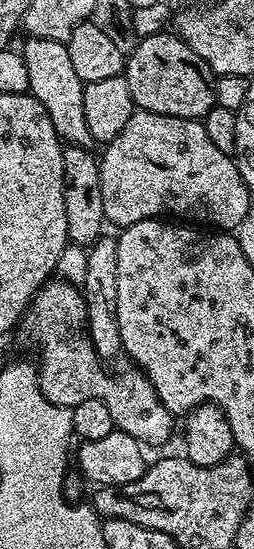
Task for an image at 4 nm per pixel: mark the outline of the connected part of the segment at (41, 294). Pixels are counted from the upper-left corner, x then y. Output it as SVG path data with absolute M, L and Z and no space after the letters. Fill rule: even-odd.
M68 279L46 281L45 286L30 301L28 309L26 309L19 322L19 329L22 329L29 336L30 343L37 348L37 353L41 356L37 371L37 382L41 385L41 393L51 403L72 407L83 403L83 399L99 399L103 403L107 403L107 411L111 411L114 426L140 441L142 446L145 447L161 445L172 435L173 421L175 421L174 414L169 413L167 407L163 407L163 403L159 403L159 395L155 395L155 387L151 387L145 373L136 367L128 367L129 369L125 369L122 373L117 373L112 377L105 370L108 368L97 356L95 347L89 338L85 320L85 296L72 281Z

